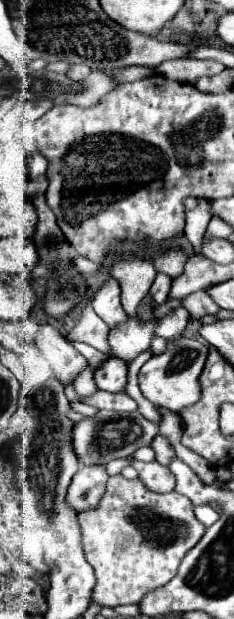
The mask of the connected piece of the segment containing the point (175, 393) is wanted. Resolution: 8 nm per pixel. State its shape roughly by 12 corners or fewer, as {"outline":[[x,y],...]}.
{"outline":[[168,341],[138,373],[142,395],[176,413],[200,399],[208,345]]}

